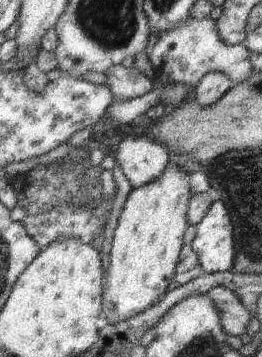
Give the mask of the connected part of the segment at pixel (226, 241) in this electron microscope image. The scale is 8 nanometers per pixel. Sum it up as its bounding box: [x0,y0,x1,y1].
[192,199,238,274]

